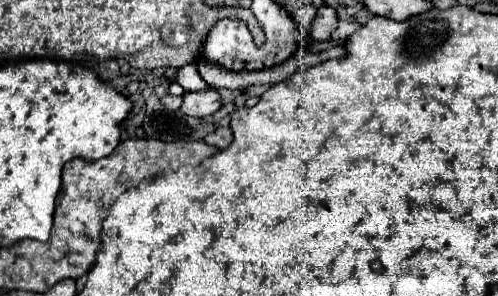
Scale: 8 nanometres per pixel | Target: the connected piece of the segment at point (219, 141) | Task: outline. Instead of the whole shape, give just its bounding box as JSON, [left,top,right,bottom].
[204,126,232,150]

